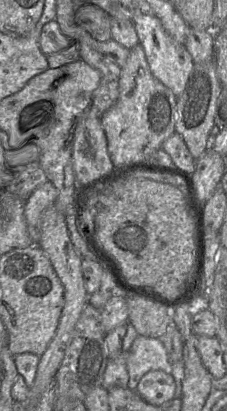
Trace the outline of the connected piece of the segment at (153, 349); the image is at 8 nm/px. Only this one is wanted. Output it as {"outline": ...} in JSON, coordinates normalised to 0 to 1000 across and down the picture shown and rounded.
{"outline":[[[604,818],[551,859],[568,908],[564,944],[599,951],[621,920],[656,903],[758,908],[758,883],[709,825]]]}

